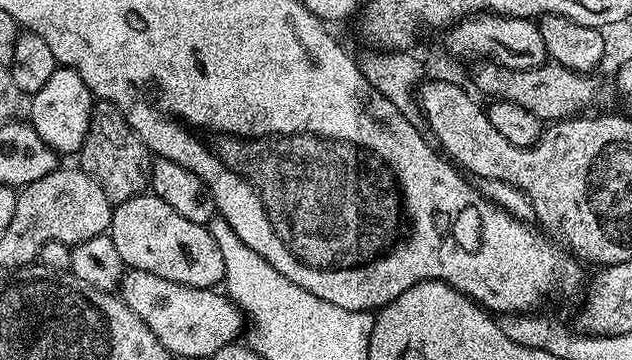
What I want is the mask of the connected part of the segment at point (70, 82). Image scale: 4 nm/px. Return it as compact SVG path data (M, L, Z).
M67 67L57 68L56 76L52 77L48 85L42 87L40 91L31 94L30 101L32 106L26 114L27 120L34 127L34 131L42 135L44 142L56 150L57 154L79 154L86 139L86 131L90 127L94 104L92 92L82 85L82 75Z

